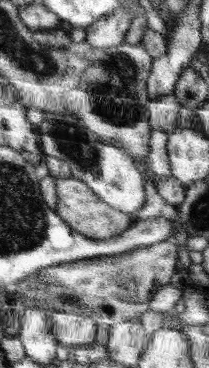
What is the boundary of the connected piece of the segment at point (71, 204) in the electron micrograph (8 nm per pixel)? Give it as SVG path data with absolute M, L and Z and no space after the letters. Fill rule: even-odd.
M78 178L55 179L57 205L56 211L67 225L72 226L79 233L86 234L87 237L96 240L106 240L123 233L134 223L134 219L129 215L120 212L118 209L107 205L85 182Z

